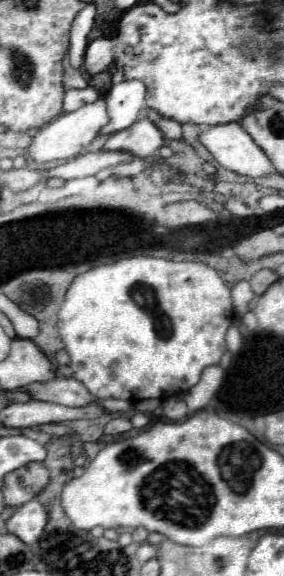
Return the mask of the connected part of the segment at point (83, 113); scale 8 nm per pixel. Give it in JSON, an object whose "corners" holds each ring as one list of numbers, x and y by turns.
{"corners":[[101,96,99,100,81,106,75,112,69,114,61,114,59,118,51,120,51,124,47,124,45,128,37,130,31,146,29,146,29,154,35,162,51,162,51,160,69,160,75,158,77,154,81,154,99,134,99,130,109,122,107,118,107,104,105,104,105,96]]}

